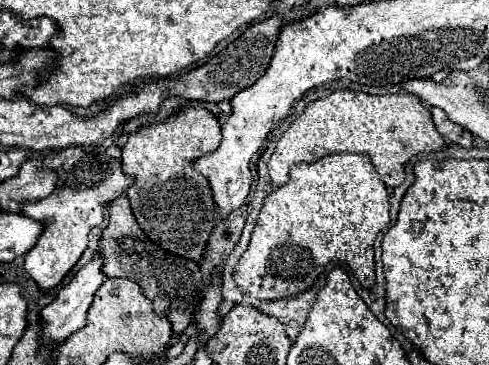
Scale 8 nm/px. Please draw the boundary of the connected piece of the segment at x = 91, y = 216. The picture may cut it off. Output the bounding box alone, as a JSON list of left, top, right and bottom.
[23,146,133,292]

